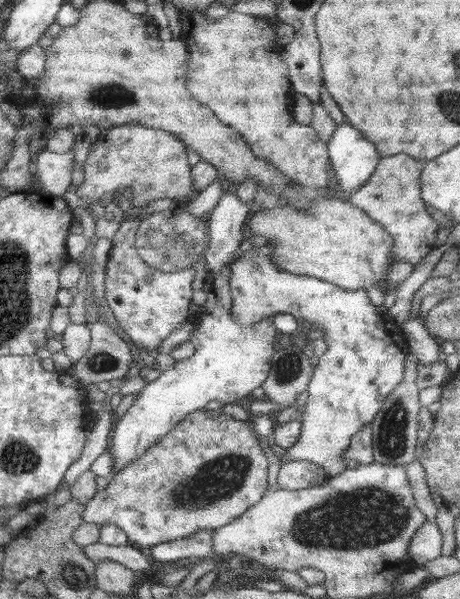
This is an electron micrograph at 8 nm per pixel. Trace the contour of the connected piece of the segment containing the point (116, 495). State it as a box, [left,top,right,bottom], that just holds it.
[83,409,268,550]

